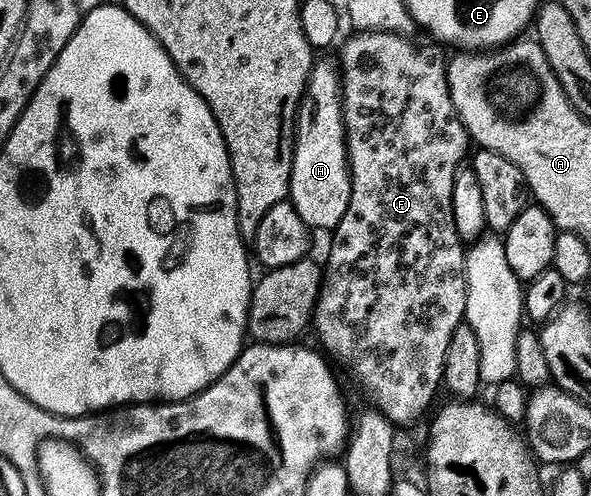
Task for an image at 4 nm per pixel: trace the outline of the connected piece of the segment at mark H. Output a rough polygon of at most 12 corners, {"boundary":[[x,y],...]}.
{"boundary":[[315,60],[298,104],[288,200],[333,231],[350,198],[342,79]]}

